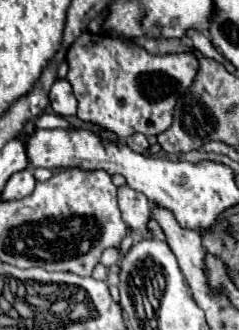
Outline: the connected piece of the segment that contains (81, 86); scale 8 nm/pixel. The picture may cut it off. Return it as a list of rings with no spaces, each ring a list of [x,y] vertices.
[[[81,33],[67,53],[67,81],[79,99],[79,117],[117,133],[121,139],[133,133],[161,135],[173,125],[173,109],[179,95],[193,85],[199,61],[193,51],[155,55],[137,45],[111,39],[101,33]]]

